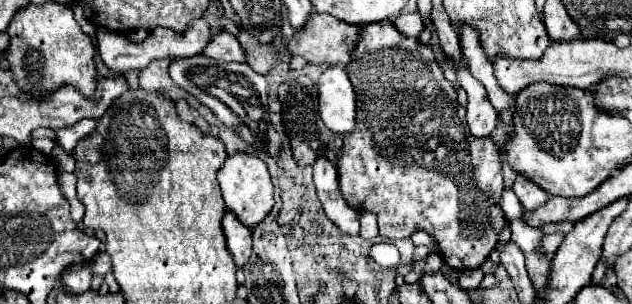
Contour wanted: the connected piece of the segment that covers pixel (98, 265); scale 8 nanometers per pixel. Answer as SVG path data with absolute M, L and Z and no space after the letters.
M99 252L91 262L91 272L95 276L105 276L111 270L111 258L107 252Z

